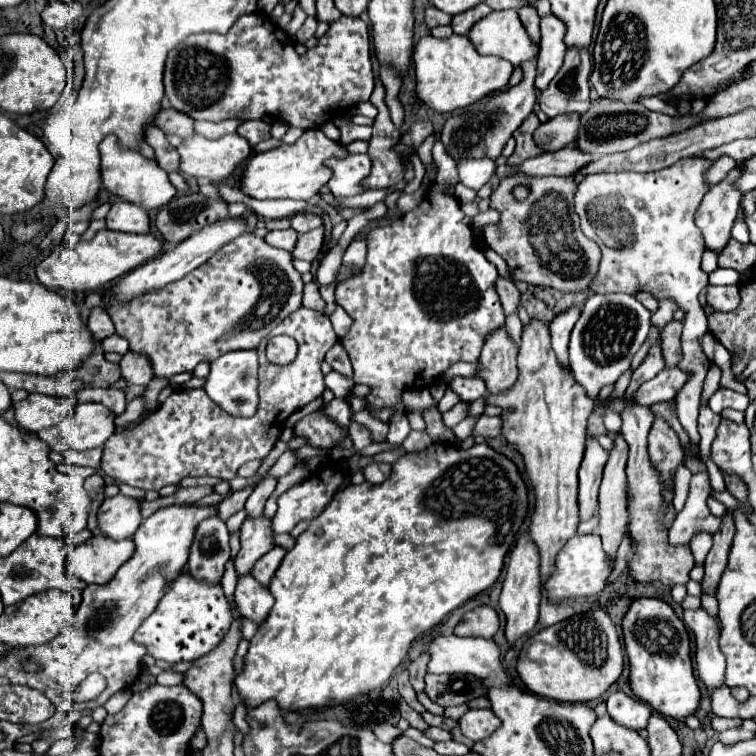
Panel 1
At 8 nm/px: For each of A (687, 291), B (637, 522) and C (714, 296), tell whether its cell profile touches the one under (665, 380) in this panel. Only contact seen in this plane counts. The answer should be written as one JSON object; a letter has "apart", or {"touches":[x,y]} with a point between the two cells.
{"A":{"touches":[685,383]},"B":{"touches":[640,404]},"C":"apart"}

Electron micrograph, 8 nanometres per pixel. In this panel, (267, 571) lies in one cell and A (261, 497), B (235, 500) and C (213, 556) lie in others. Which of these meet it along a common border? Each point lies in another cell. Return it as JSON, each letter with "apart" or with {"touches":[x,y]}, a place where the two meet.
{"A":"apart","B":"apart","C":"apart"}

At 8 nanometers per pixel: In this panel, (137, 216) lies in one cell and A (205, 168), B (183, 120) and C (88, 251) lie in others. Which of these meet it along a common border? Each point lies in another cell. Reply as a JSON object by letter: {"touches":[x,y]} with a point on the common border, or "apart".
{"A":"apart","B":"apart","C":{"touches":[126,232]}}

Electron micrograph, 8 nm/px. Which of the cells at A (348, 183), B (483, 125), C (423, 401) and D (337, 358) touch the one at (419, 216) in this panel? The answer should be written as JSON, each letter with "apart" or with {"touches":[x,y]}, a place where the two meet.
{"A":"apart","B":{"touches":[446,152]},"C":{"touches":[410,388]},"D":{"touches":[348,357]}}

